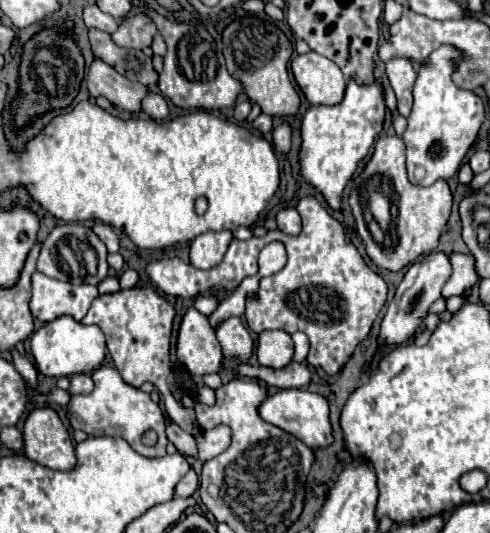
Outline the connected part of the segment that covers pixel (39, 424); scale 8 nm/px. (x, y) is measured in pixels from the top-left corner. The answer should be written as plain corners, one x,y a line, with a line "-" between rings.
38,407
28,415
24,425
24,455
60,471
70,471
76,465
74,441
50,407

